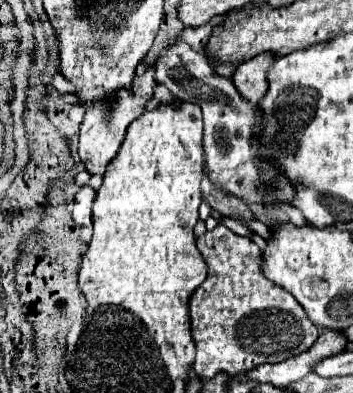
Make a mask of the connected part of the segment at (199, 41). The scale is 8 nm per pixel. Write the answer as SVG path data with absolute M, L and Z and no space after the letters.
M215 16L211 22L203 24L203 26L199 26L199 28L185 28L183 34L179 36L179 40L187 42L193 50L199 50L199 52L201 52L203 46L207 44L207 40L211 38L213 26L215 26L215 24L221 24L221 22L223 22L223 16Z

